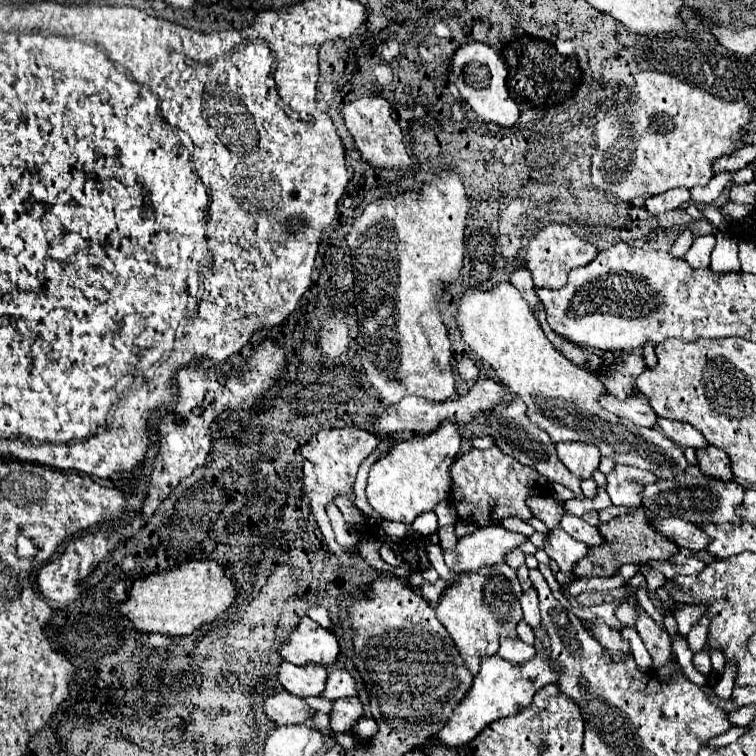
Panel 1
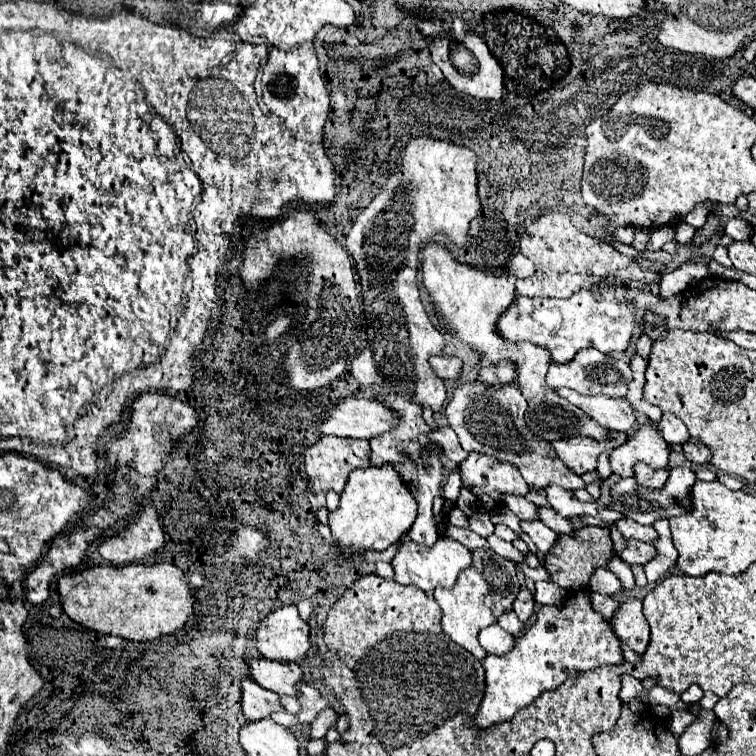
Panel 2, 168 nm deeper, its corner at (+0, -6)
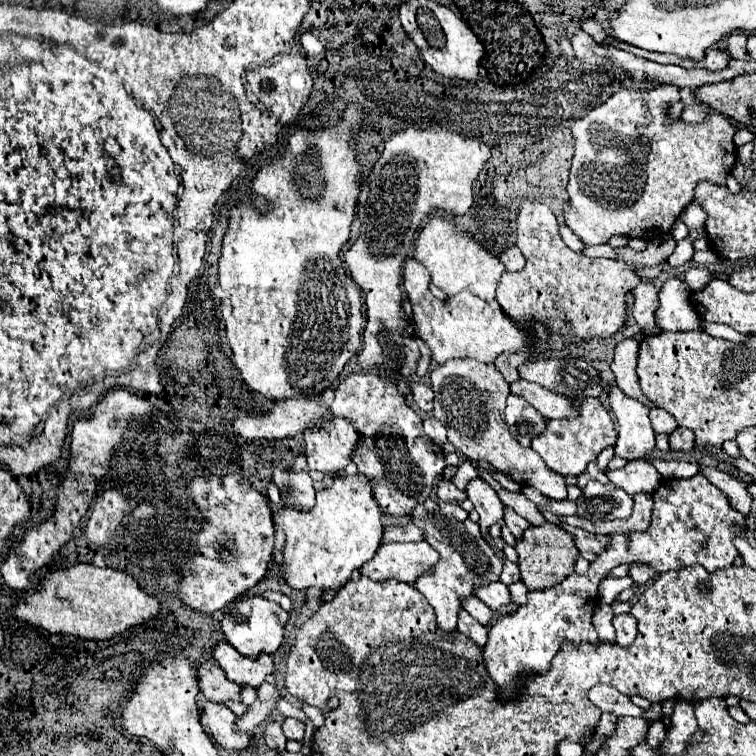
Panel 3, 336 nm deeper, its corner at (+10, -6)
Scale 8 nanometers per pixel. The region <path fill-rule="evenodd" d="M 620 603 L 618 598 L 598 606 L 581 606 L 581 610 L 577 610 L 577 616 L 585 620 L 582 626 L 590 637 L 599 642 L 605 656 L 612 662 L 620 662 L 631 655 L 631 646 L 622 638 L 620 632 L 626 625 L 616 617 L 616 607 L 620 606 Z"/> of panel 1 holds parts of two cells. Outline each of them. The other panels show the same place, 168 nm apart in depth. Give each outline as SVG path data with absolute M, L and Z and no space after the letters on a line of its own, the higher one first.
M615 599L612 602L604 602L598 606L581 606L581 610L577 610L577 616L583 620L600 619L604 620L609 627L614 630L622 630L626 627L616 617L616 607L620 606L621 600Z
M600 619L585 620L582 626L588 631L590 637L603 647L605 656L612 662L620 662L631 655L631 646L623 639L620 630L614 630Z

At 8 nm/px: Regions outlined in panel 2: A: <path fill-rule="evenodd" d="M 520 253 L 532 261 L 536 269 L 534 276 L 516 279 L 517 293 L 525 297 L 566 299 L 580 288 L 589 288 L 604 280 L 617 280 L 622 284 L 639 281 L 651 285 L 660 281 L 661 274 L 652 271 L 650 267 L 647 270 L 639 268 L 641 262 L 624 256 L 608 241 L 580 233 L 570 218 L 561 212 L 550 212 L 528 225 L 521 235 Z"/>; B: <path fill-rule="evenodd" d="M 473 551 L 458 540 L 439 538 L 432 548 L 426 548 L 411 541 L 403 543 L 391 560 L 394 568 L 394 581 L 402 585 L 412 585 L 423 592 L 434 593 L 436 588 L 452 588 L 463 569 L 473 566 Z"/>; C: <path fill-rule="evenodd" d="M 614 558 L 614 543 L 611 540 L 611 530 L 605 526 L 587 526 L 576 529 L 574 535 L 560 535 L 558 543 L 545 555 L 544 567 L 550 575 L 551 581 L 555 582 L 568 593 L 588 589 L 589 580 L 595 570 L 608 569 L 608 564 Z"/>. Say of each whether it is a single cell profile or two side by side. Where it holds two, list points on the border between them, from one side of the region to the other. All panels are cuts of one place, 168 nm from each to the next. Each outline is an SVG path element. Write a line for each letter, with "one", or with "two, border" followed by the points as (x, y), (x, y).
A: one
B: one
C: one

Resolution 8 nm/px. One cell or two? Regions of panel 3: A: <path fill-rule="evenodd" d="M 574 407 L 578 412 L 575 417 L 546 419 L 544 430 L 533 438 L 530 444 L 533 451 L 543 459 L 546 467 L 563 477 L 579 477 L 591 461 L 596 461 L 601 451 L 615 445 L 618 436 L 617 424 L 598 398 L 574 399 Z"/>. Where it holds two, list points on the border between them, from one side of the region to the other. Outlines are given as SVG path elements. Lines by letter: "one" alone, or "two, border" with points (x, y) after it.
A: one

